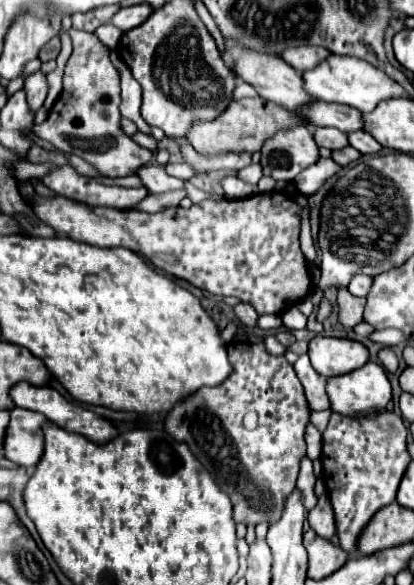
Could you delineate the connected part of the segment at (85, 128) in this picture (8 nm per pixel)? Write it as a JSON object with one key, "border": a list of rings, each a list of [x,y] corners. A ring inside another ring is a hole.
{"border":[[[69,29],[69,35],[73,41],[73,53],[63,75],[63,93],[55,101],[53,111],[49,111],[49,117],[33,127],[33,133],[63,153],[83,157],[105,177],[133,175],[139,167],[151,161],[153,153],[137,145],[121,129],[119,71],[109,59],[111,51],[93,33]]]}

